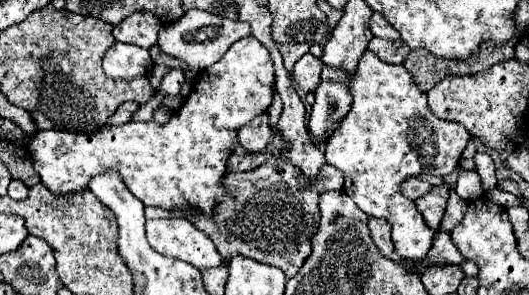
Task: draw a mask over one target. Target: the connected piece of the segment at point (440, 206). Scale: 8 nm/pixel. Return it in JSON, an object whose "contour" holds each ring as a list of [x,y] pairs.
{"contour":[[[444,184],[432,186],[432,190],[428,194],[424,194],[422,198],[414,200],[418,212],[422,214],[422,218],[426,220],[426,224],[432,230],[438,230],[442,214],[444,214],[444,208],[446,208],[446,202],[448,202],[448,188]]]}

